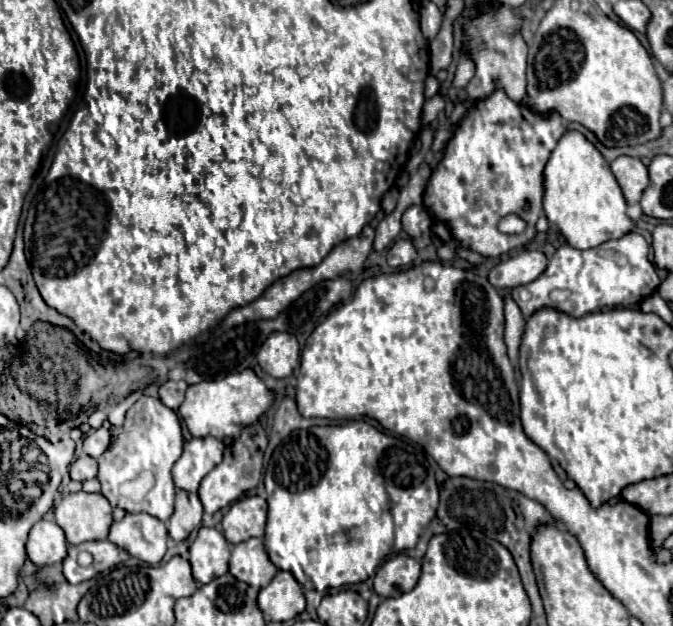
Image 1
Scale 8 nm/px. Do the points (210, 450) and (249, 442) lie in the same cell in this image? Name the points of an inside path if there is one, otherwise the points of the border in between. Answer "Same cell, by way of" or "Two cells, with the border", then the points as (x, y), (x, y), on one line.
Two cells, with the border (198, 493), (201, 480), (204, 480), (205, 476), (212, 472), (213, 468), (217, 467), (217, 464), (223, 461), (223, 456), (228, 450), (228, 446)

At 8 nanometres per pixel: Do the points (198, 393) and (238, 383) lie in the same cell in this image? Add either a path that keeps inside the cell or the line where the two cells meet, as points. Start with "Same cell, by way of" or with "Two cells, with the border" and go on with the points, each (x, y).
Same cell, by way of (203, 397), (245, 391)

